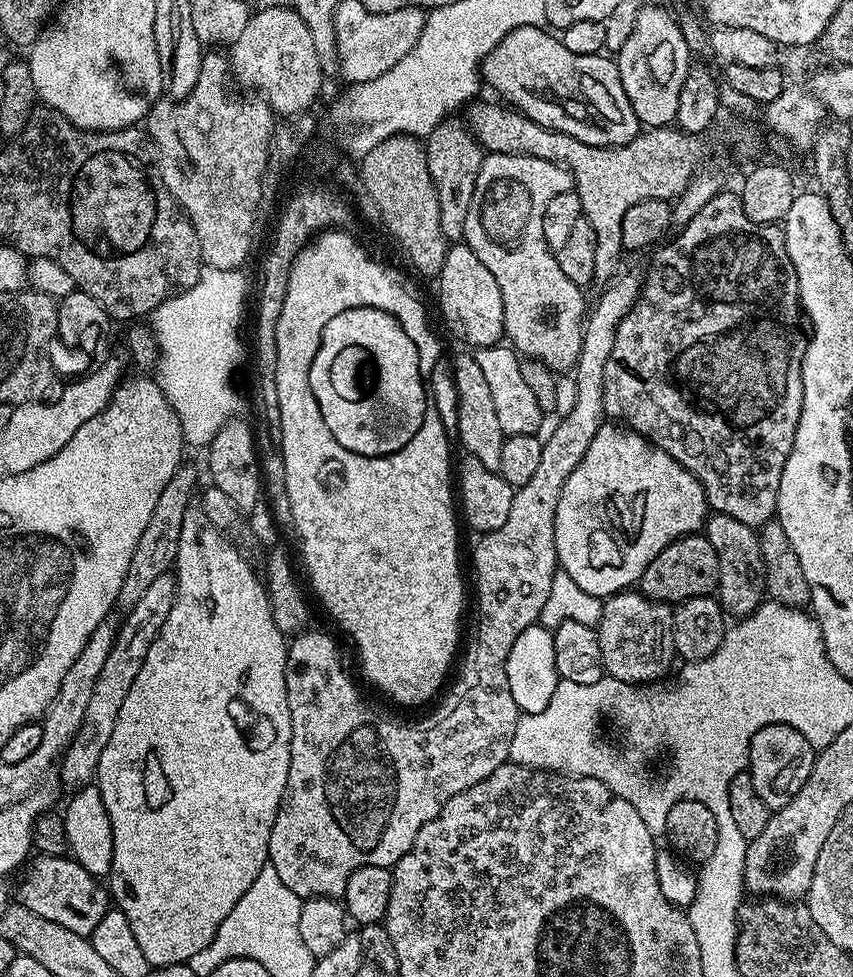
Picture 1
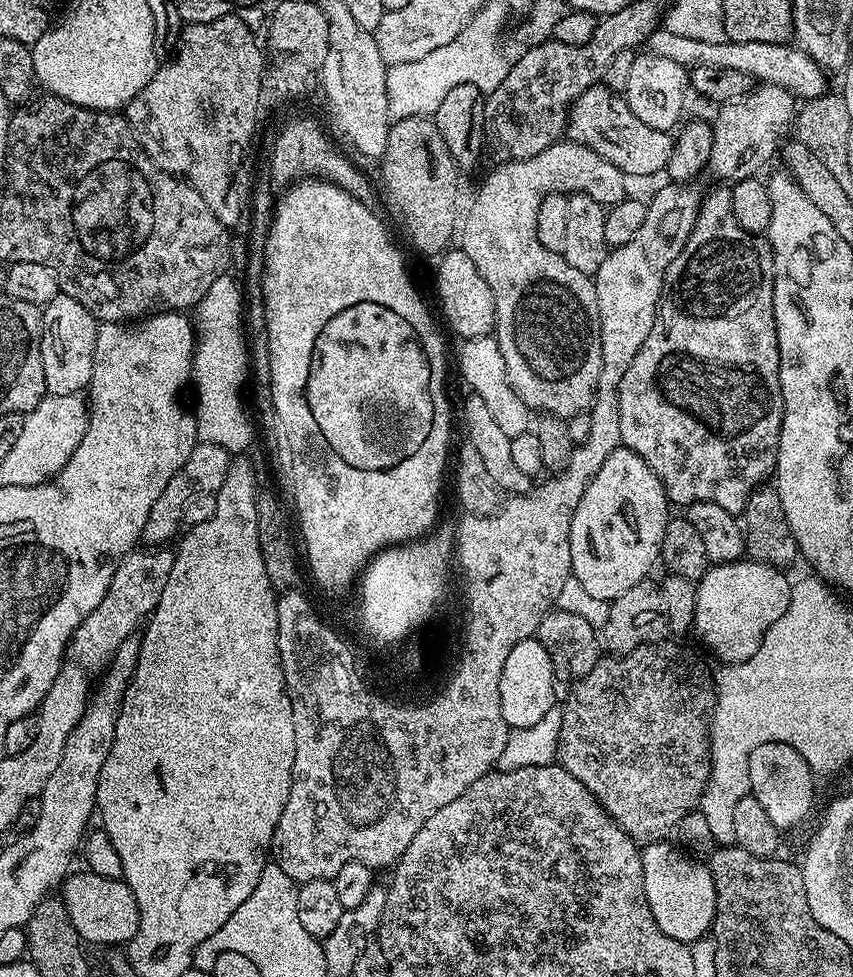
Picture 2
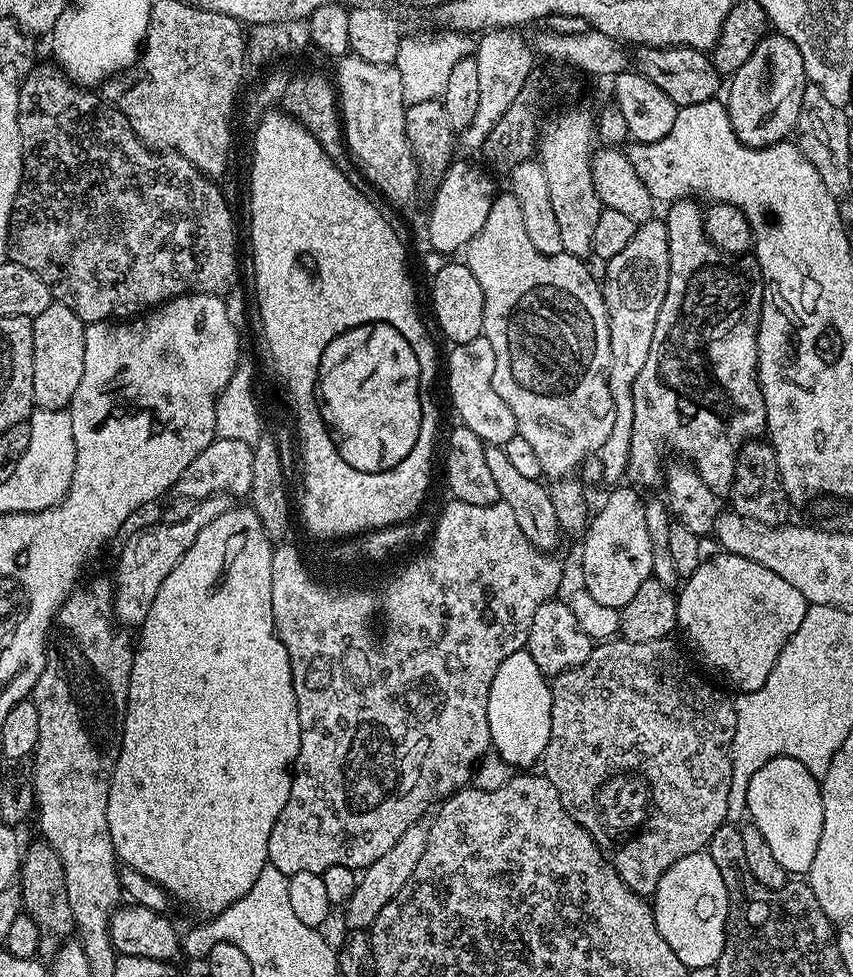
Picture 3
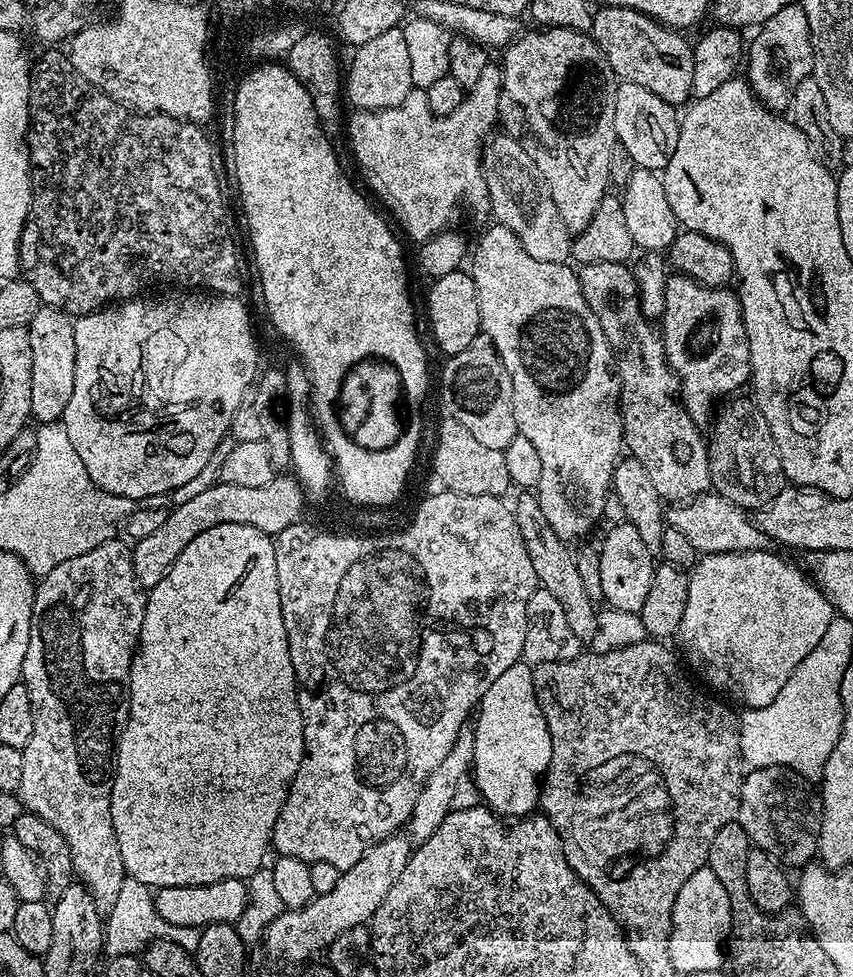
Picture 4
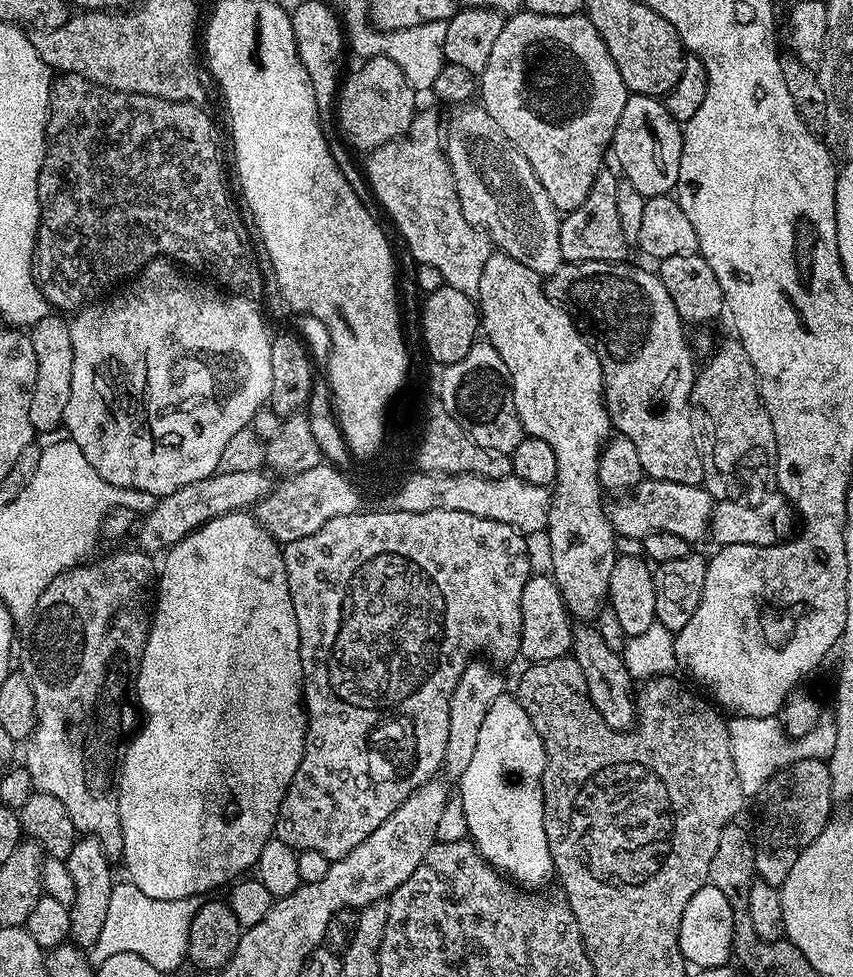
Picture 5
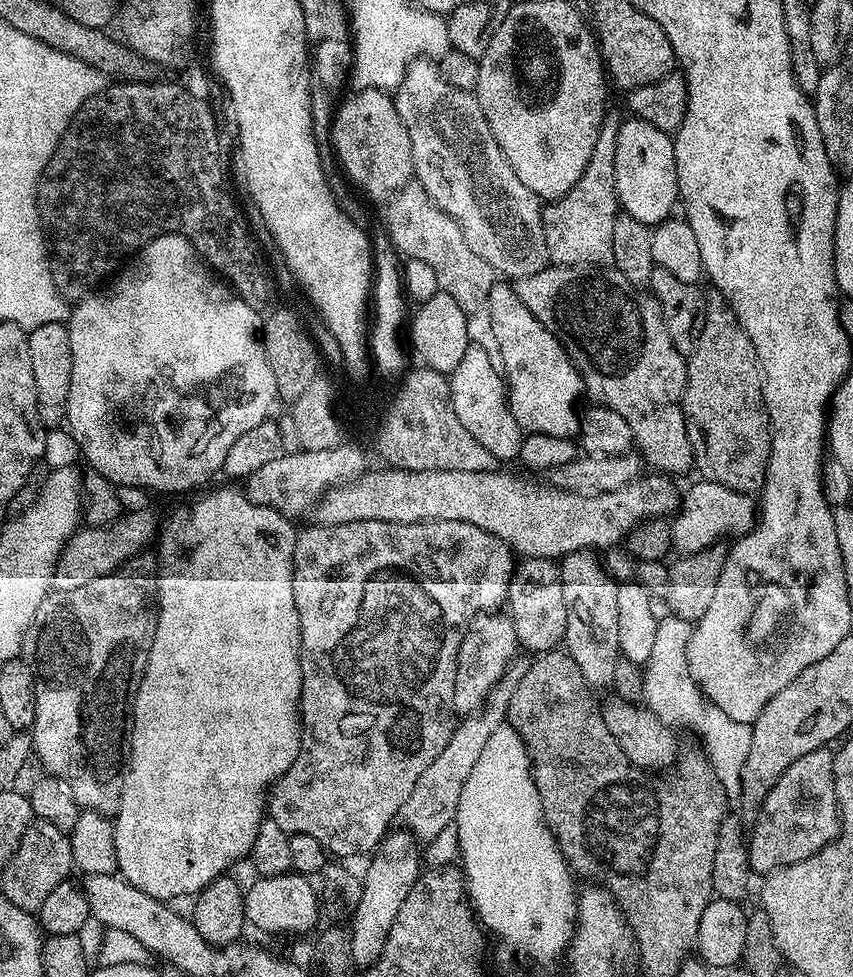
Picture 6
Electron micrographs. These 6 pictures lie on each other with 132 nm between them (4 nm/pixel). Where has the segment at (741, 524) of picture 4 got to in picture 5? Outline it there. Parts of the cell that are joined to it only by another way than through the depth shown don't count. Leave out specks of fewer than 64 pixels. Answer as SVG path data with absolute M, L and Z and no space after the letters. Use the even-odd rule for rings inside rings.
M645 478L617 500L620 501L613 508L611 505L607 513L608 521L612 523L617 537L629 536L643 541L645 536L665 532L678 534L678 538L686 538L689 542L696 542L709 535L714 501L712 495L700 484L679 484Z

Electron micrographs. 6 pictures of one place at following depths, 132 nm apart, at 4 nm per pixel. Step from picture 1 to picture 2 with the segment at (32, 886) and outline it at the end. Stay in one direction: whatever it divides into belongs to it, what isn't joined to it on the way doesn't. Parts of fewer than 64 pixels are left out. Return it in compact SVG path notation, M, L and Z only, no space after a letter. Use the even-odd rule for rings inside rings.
M87 870L81 872L73 871L65 879L62 885L62 899L66 906L66 914L70 914L70 923L74 930L78 930L81 941L88 944L116 944L112 946L124 946L128 941L136 937L136 931L140 925L140 915L138 914L138 902L130 890L130 886L123 880L111 880L102 878L102 874L94 874Z

